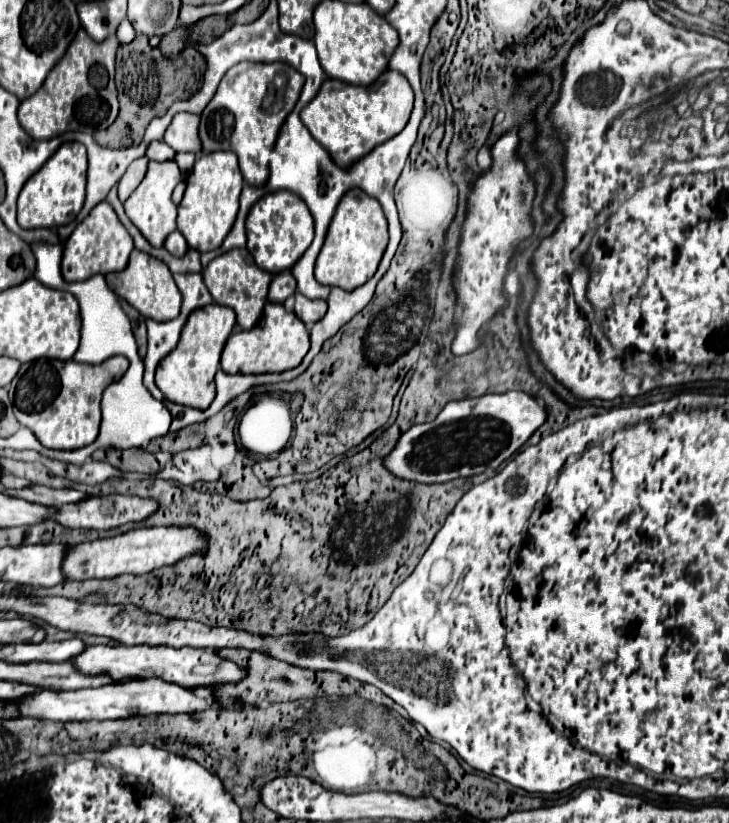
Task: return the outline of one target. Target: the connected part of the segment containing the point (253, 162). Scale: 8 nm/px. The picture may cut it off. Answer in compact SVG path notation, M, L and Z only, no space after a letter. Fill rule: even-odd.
M238 63L228 69L212 101L200 115L202 151L234 151L248 185L260 187L268 179L268 161L286 115L294 109L304 75L284 63Z

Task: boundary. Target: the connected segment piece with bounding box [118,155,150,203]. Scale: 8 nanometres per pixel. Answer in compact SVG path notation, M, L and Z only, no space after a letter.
M144 155L144 157L140 157L140 159L136 159L130 167L128 167L128 171L124 173L124 177L120 179L120 183L118 183L118 199L124 203L130 195L132 195L132 191L142 183L142 179L144 179L144 175L146 175L146 169L148 169L148 157Z

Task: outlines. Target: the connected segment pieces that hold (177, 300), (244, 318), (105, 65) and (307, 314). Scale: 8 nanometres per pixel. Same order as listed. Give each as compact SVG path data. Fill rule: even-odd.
M134 249L130 255L128 267L118 273L108 273L106 283L118 297L126 299L144 317L150 317L154 321L170 321L170 319L176 319L176 315L180 313L182 295L174 283L170 269L162 261L158 261L156 257L152 257L144 251Z
M232 249L228 253L218 255L208 263L208 267L202 271L204 283L212 295L212 299L218 305L232 307L236 313L236 321L242 329L250 329L256 325L256 321L262 315L266 295L268 295L268 283L272 281L272 275L260 267L256 267L252 255L248 249Z
M84 29L76 33L66 55L48 73L40 91L24 99L18 107L18 121L32 139L52 139L66 131L94 133L106 129L118 115L118 93L114 87L114 57L118 39L106 39L104 43L92 43Z
M296 293L296 305L294 313L298 319L304 321L306 327L312 327L316 321L320 321L326 315L326 301L312 301L300 293Z

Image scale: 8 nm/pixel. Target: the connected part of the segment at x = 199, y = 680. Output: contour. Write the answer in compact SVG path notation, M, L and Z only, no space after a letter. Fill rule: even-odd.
M88 645L82 653L70 659L72 667L82 675L108 675L114 681L122 679L150 679L158 677L180 687L204 687L216 683L236 683L246 671L234 665L228 659L218 657L210 649L192 649L192 647L120 647L120 645Z

